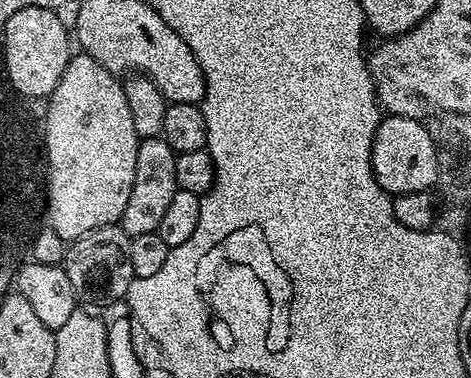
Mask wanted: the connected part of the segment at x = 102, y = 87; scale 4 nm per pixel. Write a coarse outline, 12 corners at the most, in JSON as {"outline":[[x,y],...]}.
{"outline":[[71,55],[48,97],[48,226],[118,224],[139,141],[123,81]]}

